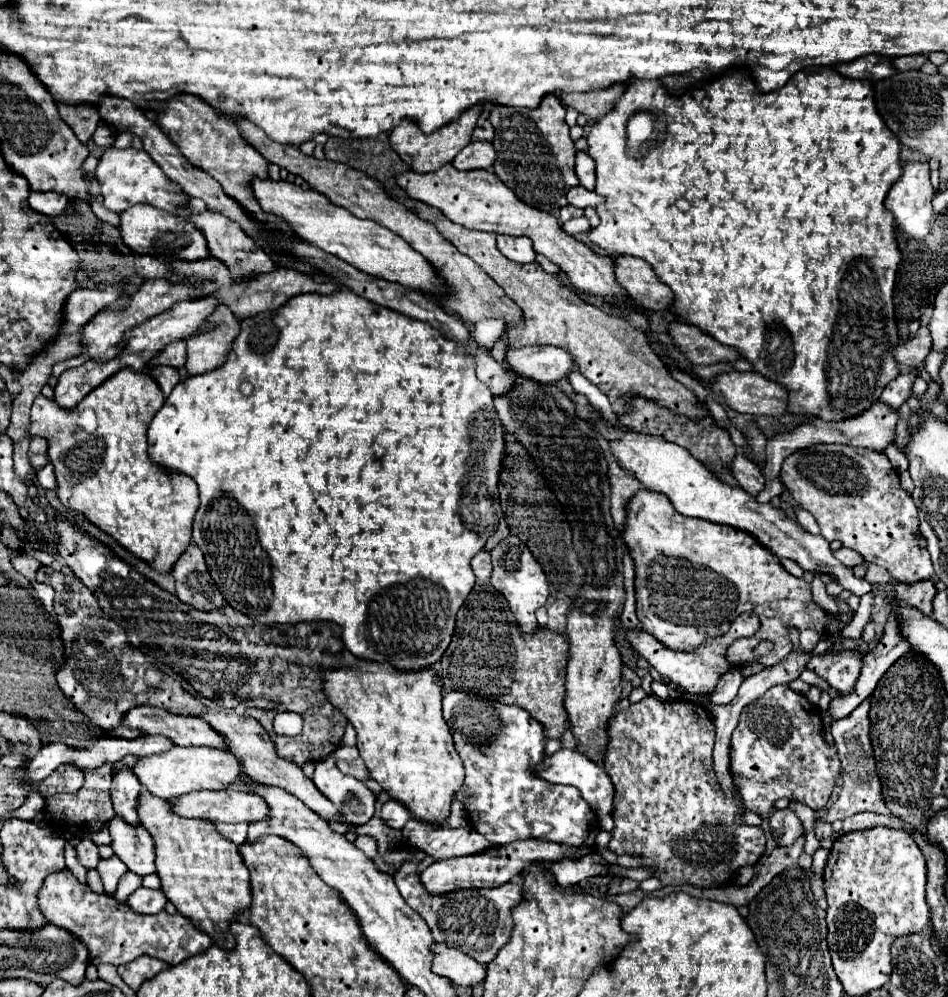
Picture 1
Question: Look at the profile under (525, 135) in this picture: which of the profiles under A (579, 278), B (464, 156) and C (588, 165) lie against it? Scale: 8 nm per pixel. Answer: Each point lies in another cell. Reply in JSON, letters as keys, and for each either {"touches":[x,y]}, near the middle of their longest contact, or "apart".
{"A":{"touches":[517,196]},"B":{"touches":[495,154]},"C":{"touches":[574,168]}}

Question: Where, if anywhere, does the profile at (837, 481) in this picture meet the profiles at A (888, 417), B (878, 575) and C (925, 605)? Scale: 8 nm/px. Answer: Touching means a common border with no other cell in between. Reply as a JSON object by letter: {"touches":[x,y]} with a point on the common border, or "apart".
{"A":{"touches":[821,444]},"B":{"touches":[882,567]},"C":{"touches":[912,583]}}

